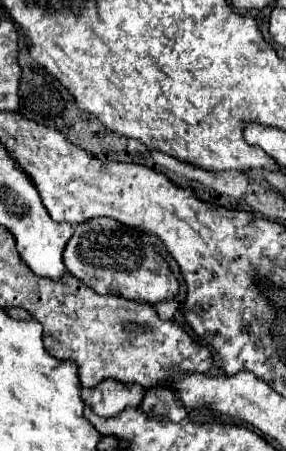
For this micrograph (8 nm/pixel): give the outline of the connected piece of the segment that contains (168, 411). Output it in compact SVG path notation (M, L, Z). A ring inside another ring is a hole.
M171 387L149 389L141 403L141 411L153 419L167 419L167 421L171 419L173 423L179 423L181 419L187 417L185 407L181 407L181 403L177 403Z

